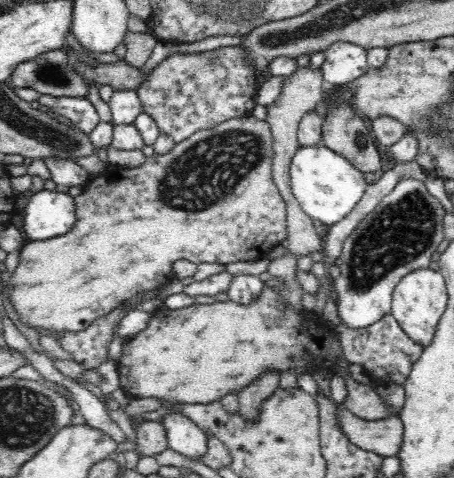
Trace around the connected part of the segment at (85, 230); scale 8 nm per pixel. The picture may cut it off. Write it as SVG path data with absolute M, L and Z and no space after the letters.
M253 115L226 120L215 128L194 132L193 136L186 138L184 142L176 144L172 152L166 156L150 156L137 167L112 166L107 171L101 172L97 177L93 176L87 182L84 192L75 198L77 219L74 228L62 236L48 240L32 241L21 249L18 267L10 281L3 290L8 294L12 306L20 315L22 323L33 328L46 328L46 330L58 330L62 332L78 332L86 330L98 316L108 314L118 304L134 296L142 290L159 289L174 279L173 264L178 260L186 260L199 265L202 262L226 265L232 262L253 261L264 256L279 244L285 244L288 234L287 229L287 204L285 198L280 195L274 178L272 177L272 164L274 164L274 144L276 139L272 135L272 127L267 121L258 120Z

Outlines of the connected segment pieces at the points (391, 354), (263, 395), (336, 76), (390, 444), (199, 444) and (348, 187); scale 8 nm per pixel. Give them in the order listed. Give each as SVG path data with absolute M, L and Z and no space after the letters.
M390 313L364 328L350 328L344 324L332 327L345 359L350 363L361 364L368 374L385 381L403 384L423 351L422 345L412 341Z
M268 372L236 395L239 399L238 413L246 419L246 423L250 421L255 425L260 422L261 406L270 396L278 392L278 382L280 382L280 376L276 372Z
M346 41L331 44L324 52L320 73L327 87L346 85L369 69L366 47Z
M343 403L336 404L336 423L350 443L382 457L396 457L402 446L400 417L367 421L352 414Z
M178 412L166 414L160 420L164 425L167 436L167 445L172 450L188 456L200 458L206 452L206 435L204 431L187 416Z
M323 144L318 148L299 148L290 165L290 179L292 193L300 203L302 210L311 219L316 218L328 226L334 226L345 219L360 202L367 188L364 173L359 172L353 164L350 164L350 161L329 150Z

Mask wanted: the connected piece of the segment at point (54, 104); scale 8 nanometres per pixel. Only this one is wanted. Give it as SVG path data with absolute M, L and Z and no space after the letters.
M40 94L38 101L88 136L101 123L96 108L87 97Z

